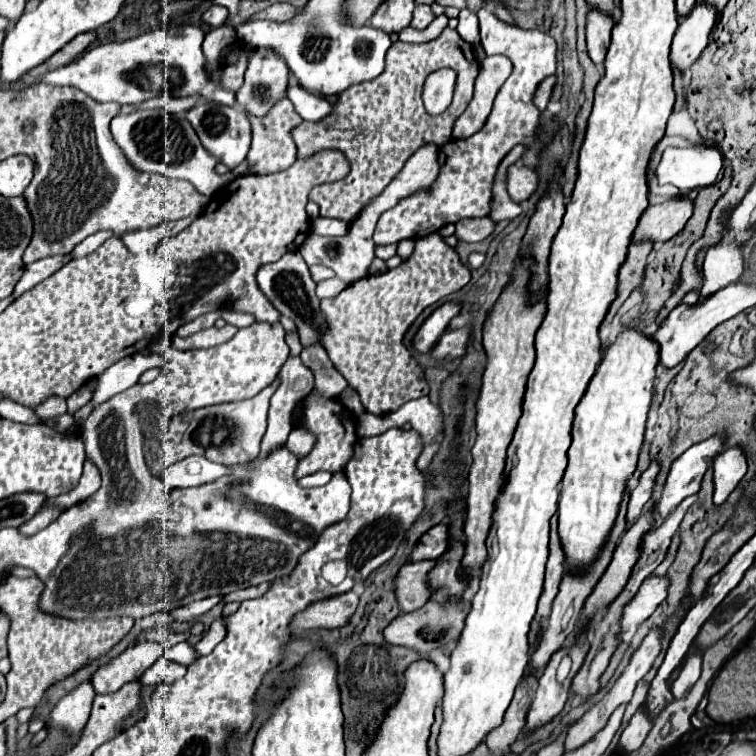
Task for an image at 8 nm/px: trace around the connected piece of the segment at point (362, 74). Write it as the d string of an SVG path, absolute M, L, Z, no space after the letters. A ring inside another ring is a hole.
M327 1L299 11L293 19L277 23L257 19L237 27L237 37L251 47L273 49L289 67L297 83L311 93L337 95L351 85L371 81L385 69L385 53L391 47L391 39L373 27L353 27L341 11L333 5L327 11Z

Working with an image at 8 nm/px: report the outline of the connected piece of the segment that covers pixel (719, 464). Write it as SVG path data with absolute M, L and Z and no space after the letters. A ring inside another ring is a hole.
M739 447L727 449L723 455L719 455L719 459L715 459L713 471L715 471L713 503L723 505L727 497L731 495L731 491L739 485L739 481L747 473L747 461L745 461L743 451Z

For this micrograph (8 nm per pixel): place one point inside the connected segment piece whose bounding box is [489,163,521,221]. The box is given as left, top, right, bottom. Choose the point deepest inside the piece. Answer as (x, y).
(502, 207)

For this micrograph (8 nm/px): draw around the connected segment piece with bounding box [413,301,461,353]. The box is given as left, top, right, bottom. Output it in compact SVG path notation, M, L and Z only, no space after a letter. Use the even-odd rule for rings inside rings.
M447 301L443 303L441 307L437 307L429 317L427 321L419 327L415 339L413 339L413 347L419 351L419 353L429 353L431 347L435 347L437 339L445 333L449 321L459 315L461 311L461 303L457 301Z

